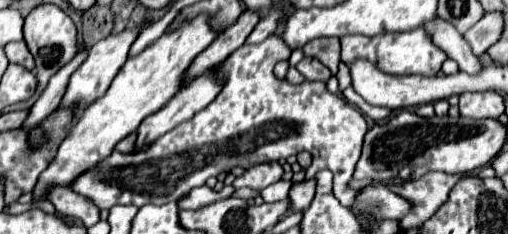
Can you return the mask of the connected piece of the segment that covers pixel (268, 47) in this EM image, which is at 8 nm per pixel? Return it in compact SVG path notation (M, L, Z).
M276 34L266 38L260 44L244 44L234 54L230 54L220 68L224 82L222 92L200 112L196 112L190 120L180 124L178 128L170 130L162 138L154 142L154 146L134 152L134 154L120 154L112 152L104 162L98 162L92 166L92 170L86 170L72 182L72 190L76 194L84 194L90 202L96 202L100 210L110 210L116 204L134 204L134 206L146 206L146 204L168 204L176 202L180 196L188 194L188 190L206 184L210 176L218 176L222 172L230 172L234 166L244 164L242 168L250 168L262 162L272 162L280 158L288 158L292 154L298 154L302 150L312 154L310 171L306 171L306 180L313 179L316 172L322 168L328 168L334 174L334 196L340 200L342 206L350 208L356 202L358 190L350 188L350 180L354 174L354 166L360 158L362 150L362 138L368 130L364 116L360 110L356 110L352 104L344 102L338 94L330 94L326 90L324 82L302 82L300 86L292 86L286 80L278 80L272 74L272 68L282 60L288 60L291 50Z

